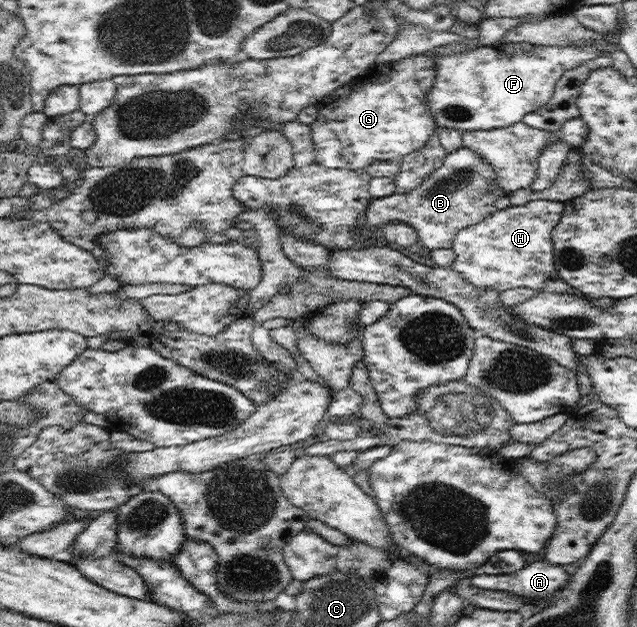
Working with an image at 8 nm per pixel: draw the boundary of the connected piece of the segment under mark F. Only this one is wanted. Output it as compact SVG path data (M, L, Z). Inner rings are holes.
M606 40L582 48L508 42L438 56L434 62L435 79L426 102L438 129L452 128L464 132L513 126L526 114L549 104L558 79L567 70L594 60L600 51L612 54L619 49L618 43L612 46L606 44Z

